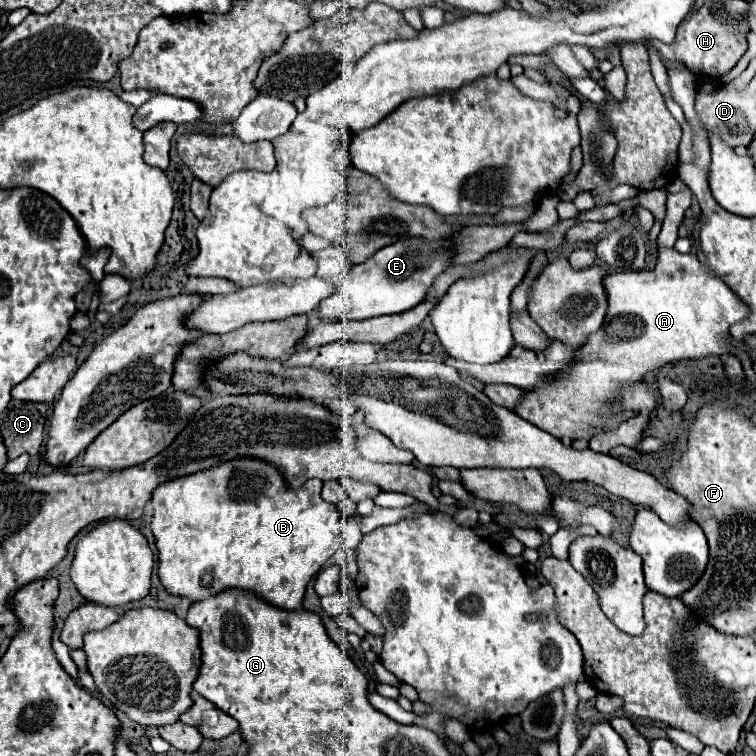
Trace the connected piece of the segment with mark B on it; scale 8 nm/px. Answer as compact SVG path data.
M259 460L225 462L221 468L161 484L153 492L155 514L151 532L159 552L159 580L163 588L193 602L237 588L249 590L281 610L297 610L309 580L341 548L341 526L345 520L333 504L321 498L321 486L319 480L307 480L299 488L289 490L279 470Z

